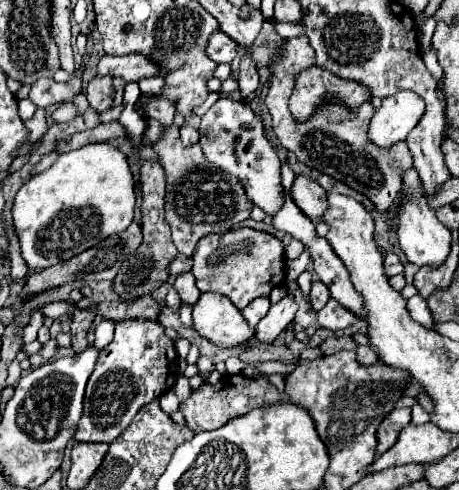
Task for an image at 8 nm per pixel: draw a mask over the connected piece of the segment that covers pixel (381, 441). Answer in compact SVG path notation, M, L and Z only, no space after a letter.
M394 409L392 413L388 413L388 417L380 423L378 429L378 455L382 455L396 443L400 431L408 423L410 423L410 409Z

